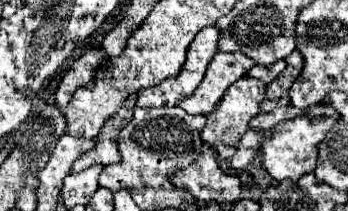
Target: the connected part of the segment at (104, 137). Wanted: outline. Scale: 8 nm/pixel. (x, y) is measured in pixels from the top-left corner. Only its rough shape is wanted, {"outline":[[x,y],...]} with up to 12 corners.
{"outline":[[134,100],[108,118],[92,150],[82,154],[70,174],[94,164],[116,164],[118,132],[132,120]]}

